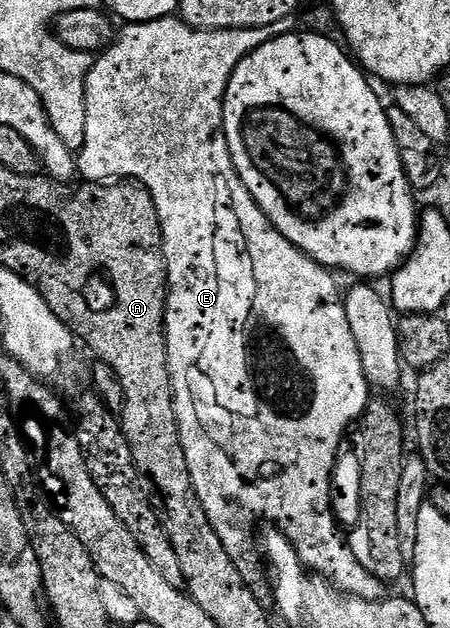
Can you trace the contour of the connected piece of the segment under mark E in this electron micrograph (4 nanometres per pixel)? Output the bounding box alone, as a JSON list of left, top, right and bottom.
[76,16,383,600]

